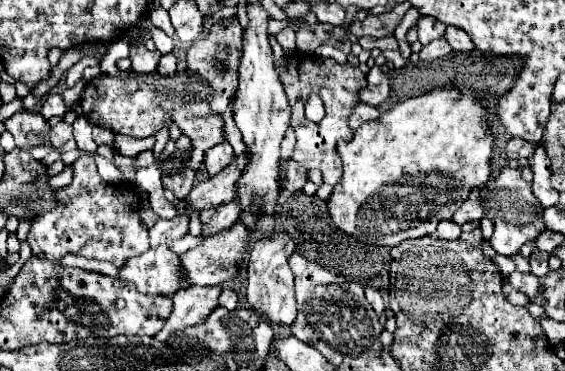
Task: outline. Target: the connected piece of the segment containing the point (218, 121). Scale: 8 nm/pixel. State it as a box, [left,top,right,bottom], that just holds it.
[161,101,225,169]

